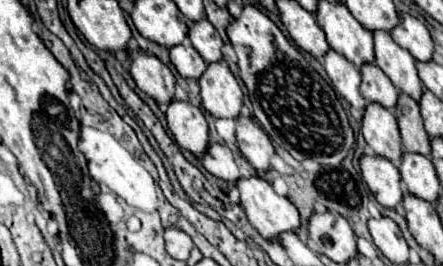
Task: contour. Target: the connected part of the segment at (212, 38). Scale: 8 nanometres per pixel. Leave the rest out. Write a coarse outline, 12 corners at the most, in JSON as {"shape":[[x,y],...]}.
{"shape":[[203,18],[189,26],[189,42],[205,62],[221,60],[223,40]]}

